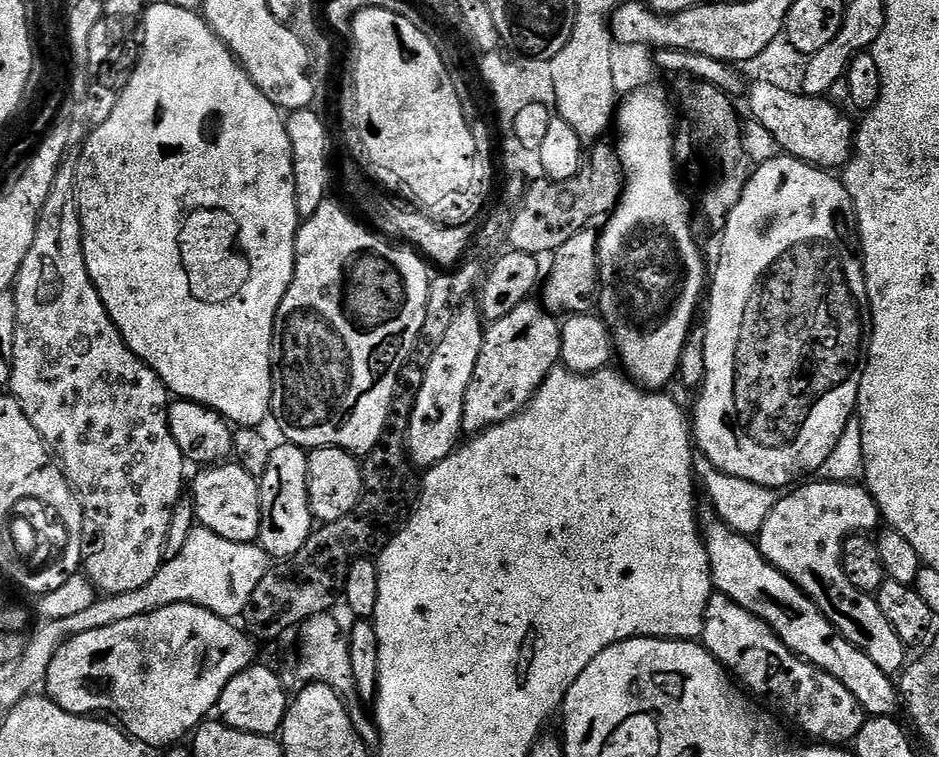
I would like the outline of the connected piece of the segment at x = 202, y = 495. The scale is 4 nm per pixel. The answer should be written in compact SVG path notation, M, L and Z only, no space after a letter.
M221 462L197 472L200 473L196 481L190 484L190 499L196 509L199 527L209 528L222 538L230 538L230 542L257 543L266 520L262 514L259 479L247 473L237 462Z

